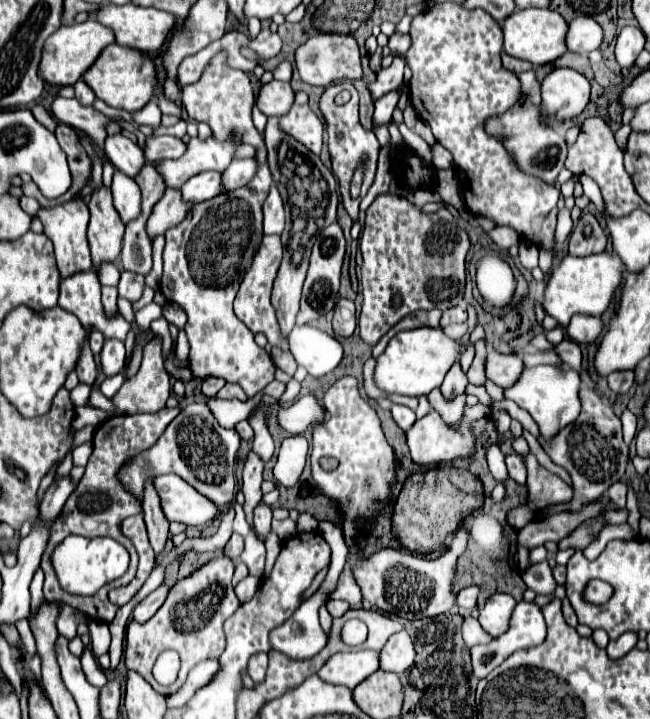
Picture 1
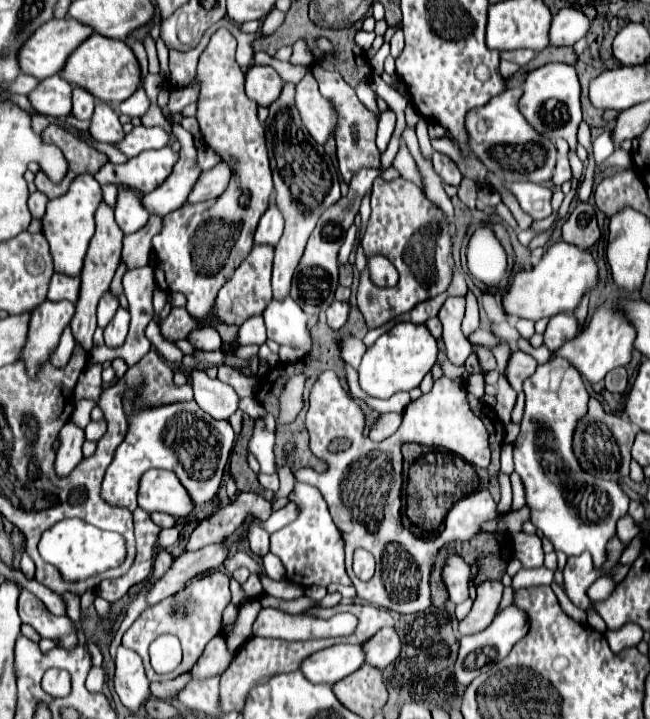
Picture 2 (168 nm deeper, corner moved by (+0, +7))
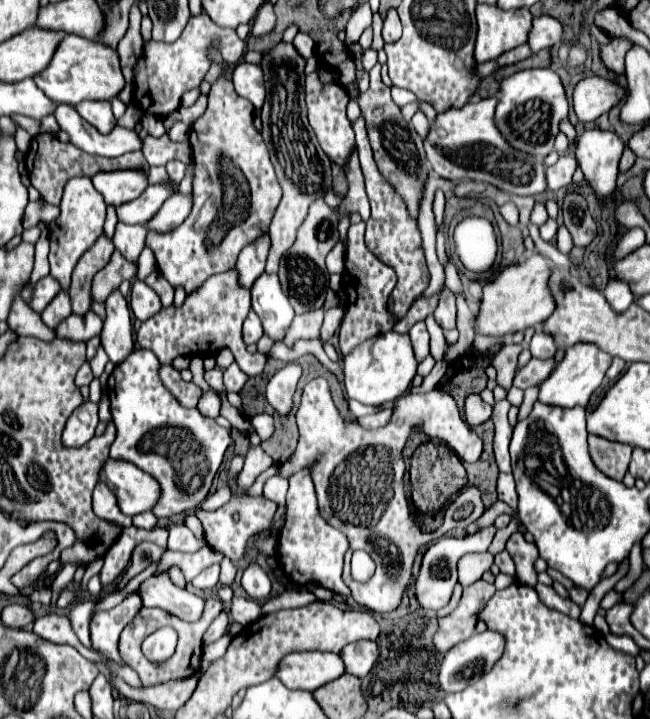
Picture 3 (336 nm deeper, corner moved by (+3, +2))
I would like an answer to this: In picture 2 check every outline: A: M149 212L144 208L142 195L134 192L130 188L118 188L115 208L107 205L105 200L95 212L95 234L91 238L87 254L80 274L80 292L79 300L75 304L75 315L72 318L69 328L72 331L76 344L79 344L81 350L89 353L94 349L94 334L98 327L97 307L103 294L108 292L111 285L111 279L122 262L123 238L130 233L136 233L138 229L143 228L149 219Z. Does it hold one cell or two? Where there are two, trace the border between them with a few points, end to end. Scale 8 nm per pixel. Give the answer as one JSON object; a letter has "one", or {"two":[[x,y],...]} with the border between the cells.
{"A":{"two":[[114,208],[113,216],[115,223],[124,235]]}}

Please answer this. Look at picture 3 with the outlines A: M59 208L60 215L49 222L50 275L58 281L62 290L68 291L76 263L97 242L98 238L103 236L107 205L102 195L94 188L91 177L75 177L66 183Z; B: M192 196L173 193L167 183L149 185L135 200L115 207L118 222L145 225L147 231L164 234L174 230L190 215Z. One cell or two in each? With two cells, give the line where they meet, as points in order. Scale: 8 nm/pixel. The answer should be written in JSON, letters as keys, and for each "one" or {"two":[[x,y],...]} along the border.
{"A":"one","B":{"two":[[173,194],[158,209],[144,224]]}}

